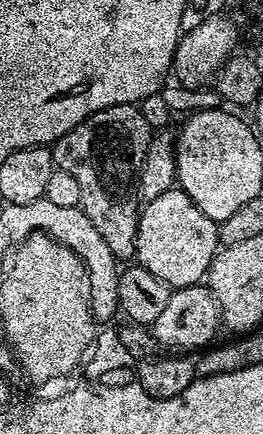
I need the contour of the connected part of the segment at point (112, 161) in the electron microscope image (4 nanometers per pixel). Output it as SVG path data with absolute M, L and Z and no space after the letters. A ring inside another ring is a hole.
M108 117L84 119L51 144L52 162L78 181L82 192L80 207L86 217L90 217L94 229L102 233L102 241L106 241L110 253L114 253L117 261L132 261L136 258L136 234L142 210L136 179L140 176L149 140L135 135L124 123L111 123L104 118Z

